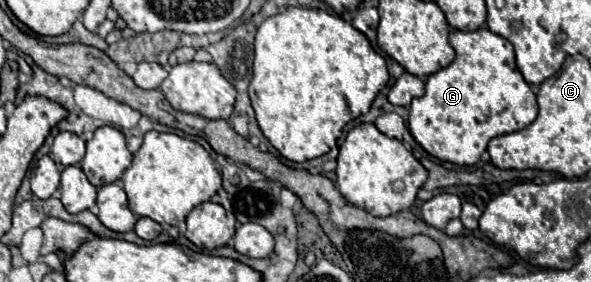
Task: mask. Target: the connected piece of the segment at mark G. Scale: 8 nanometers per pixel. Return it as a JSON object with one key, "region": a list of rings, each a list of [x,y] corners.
{"region":[[[486,27],[476,31],[452,31],[450,45],[456,51],[456,59],[438,73],[432,73],[426,81],[426,93],[412,99],[408,129],[416,143],[420,143],[432,157],[454,165],[476,165],[490,139],[520,131],[530,125],[538,115],[538,103],[530,85],[524,81],[516,67],[512,43],[504,37],[494,35]]]}

